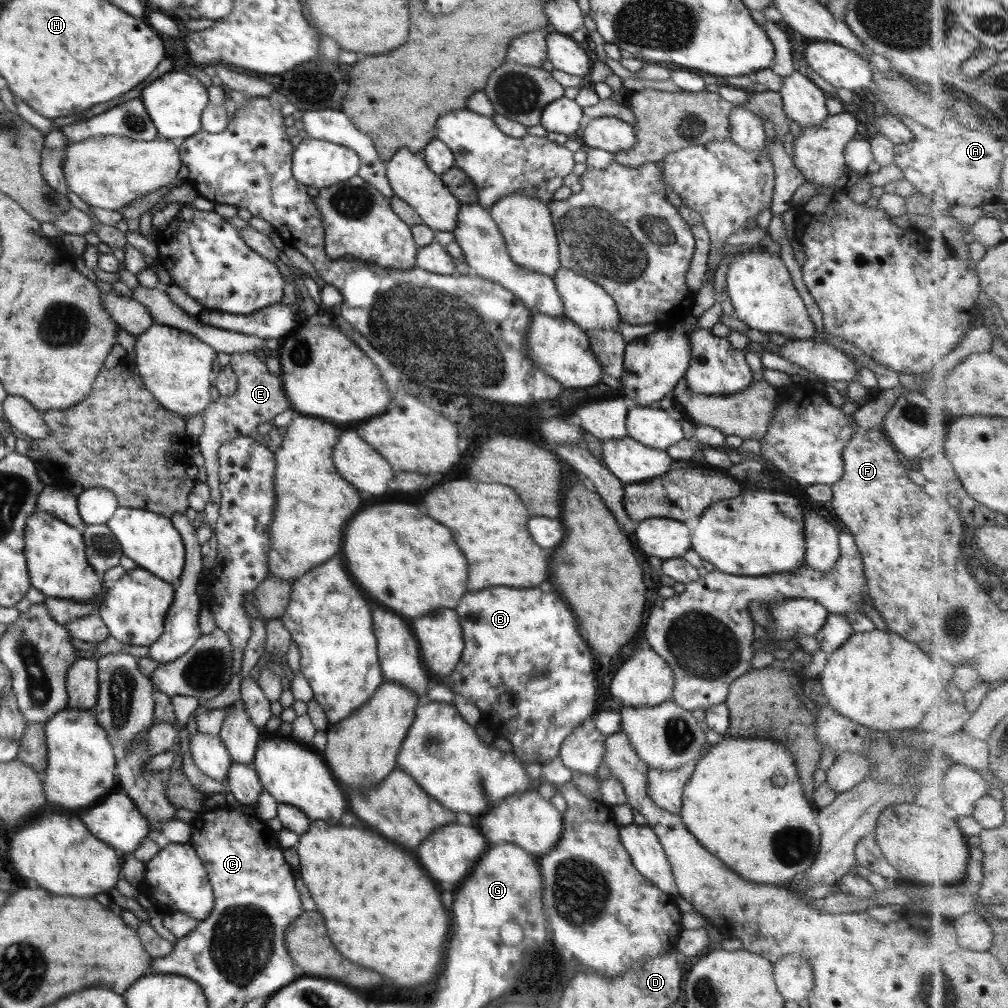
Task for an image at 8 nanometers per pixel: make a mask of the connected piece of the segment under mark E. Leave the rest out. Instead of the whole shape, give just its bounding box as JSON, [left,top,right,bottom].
[195,352,290,569]

